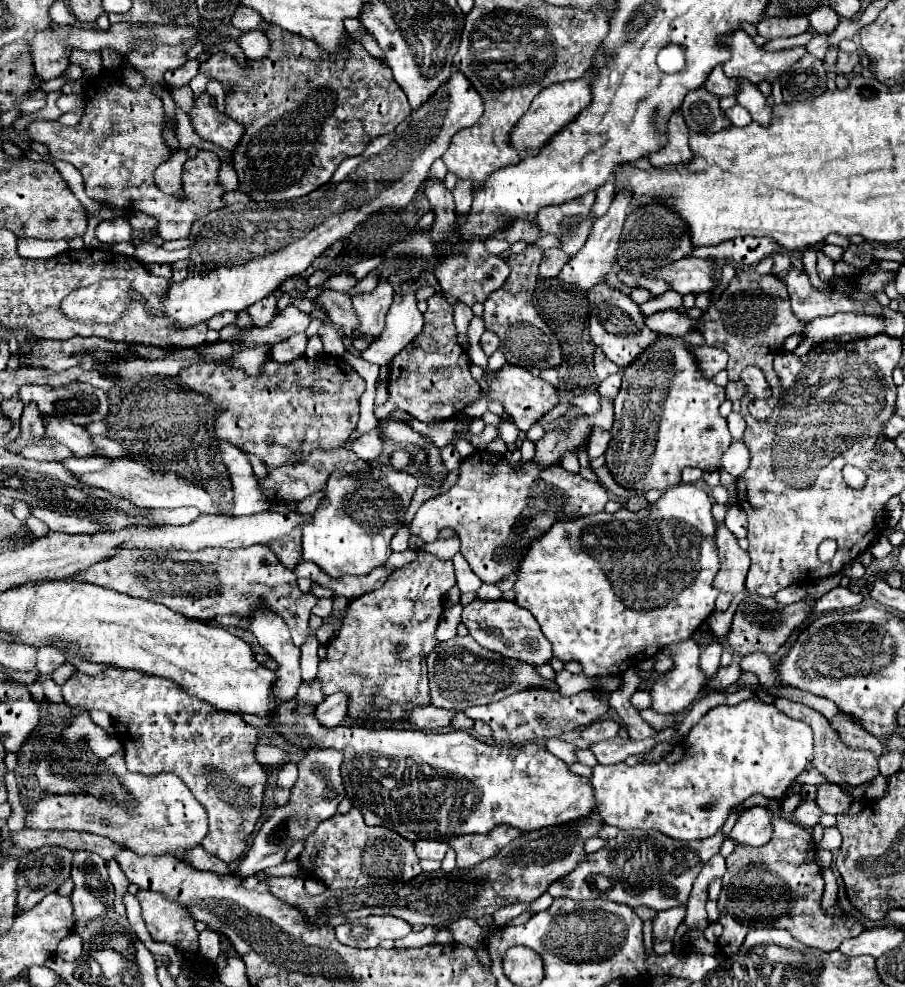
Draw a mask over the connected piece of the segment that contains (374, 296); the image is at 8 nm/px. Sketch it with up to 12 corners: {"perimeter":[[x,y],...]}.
{"perimeter":[[381,280],[373,292],[351,300],[359,332],[379,336],[393,286]]}

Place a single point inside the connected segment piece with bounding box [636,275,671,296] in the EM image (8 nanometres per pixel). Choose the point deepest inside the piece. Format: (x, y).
(658, 287)

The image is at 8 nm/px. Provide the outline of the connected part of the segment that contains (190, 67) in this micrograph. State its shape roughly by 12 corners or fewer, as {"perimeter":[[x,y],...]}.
{"perimeter":[[187,60],[181,68],[165,74],[169,88],[189,84],[199,72],[199,60]]}

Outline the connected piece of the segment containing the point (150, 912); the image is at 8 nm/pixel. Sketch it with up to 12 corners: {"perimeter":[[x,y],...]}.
{"perimeter":[[139,890],[153,940],[197,952],[199,932],[179,904]]}

